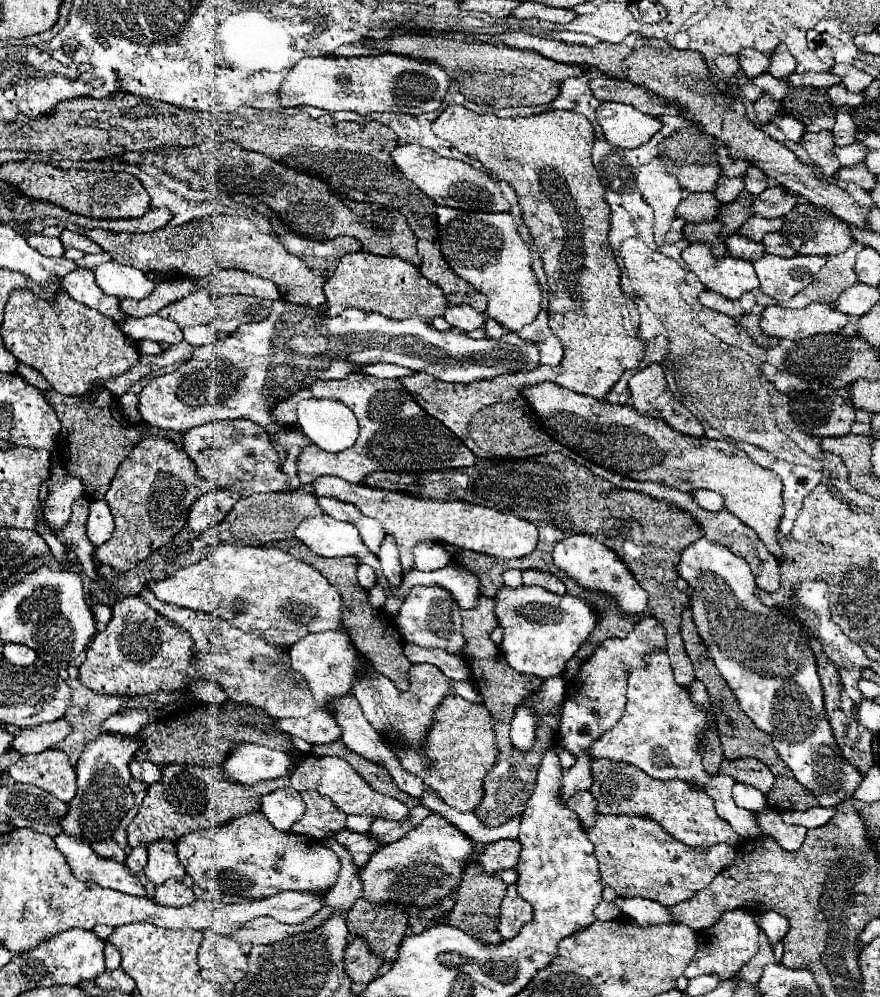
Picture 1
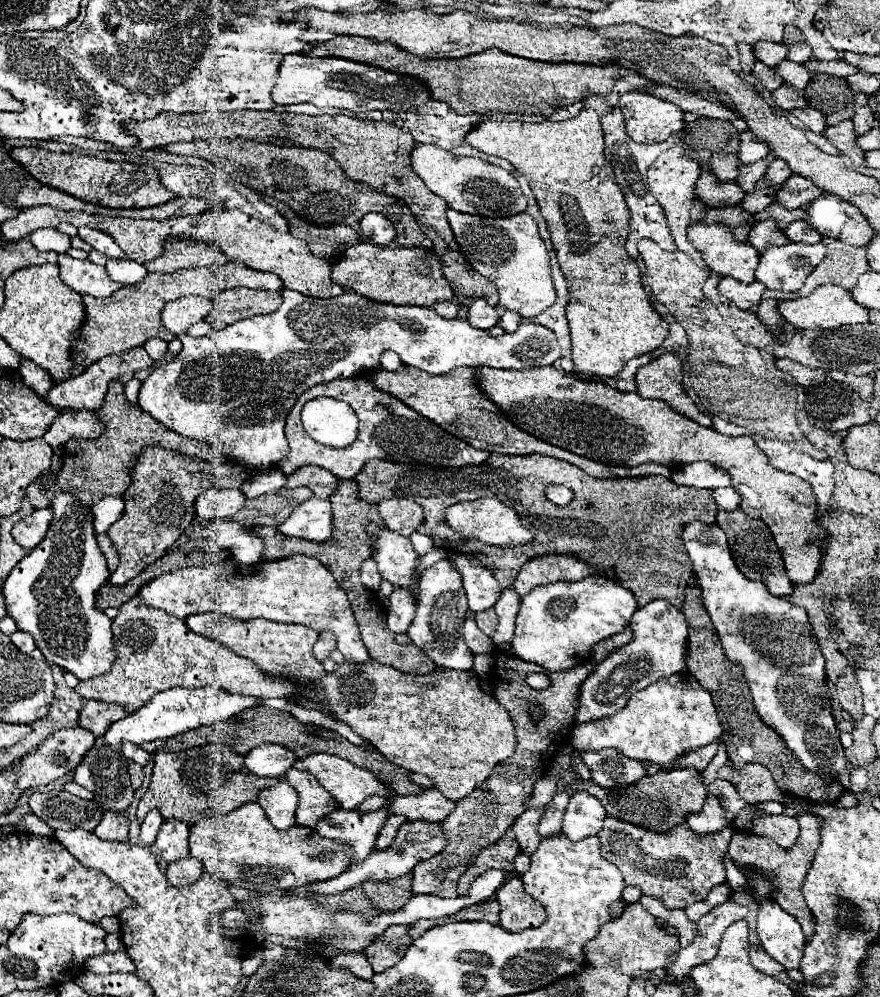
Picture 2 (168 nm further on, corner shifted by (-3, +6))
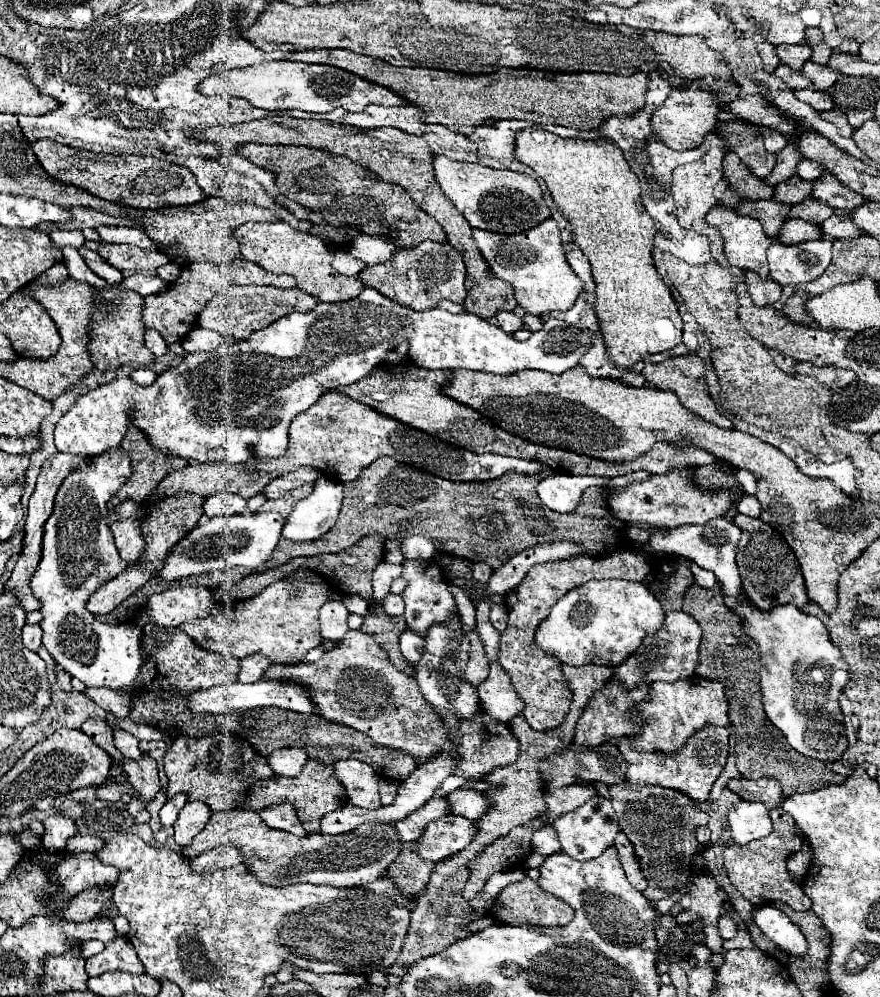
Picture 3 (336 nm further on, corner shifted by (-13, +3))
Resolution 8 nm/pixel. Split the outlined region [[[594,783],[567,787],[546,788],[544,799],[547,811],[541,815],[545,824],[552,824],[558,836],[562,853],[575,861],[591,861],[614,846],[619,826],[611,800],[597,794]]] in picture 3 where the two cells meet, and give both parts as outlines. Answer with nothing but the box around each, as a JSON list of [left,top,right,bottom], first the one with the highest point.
[[541,784,598,824],[551,794,619,862]]

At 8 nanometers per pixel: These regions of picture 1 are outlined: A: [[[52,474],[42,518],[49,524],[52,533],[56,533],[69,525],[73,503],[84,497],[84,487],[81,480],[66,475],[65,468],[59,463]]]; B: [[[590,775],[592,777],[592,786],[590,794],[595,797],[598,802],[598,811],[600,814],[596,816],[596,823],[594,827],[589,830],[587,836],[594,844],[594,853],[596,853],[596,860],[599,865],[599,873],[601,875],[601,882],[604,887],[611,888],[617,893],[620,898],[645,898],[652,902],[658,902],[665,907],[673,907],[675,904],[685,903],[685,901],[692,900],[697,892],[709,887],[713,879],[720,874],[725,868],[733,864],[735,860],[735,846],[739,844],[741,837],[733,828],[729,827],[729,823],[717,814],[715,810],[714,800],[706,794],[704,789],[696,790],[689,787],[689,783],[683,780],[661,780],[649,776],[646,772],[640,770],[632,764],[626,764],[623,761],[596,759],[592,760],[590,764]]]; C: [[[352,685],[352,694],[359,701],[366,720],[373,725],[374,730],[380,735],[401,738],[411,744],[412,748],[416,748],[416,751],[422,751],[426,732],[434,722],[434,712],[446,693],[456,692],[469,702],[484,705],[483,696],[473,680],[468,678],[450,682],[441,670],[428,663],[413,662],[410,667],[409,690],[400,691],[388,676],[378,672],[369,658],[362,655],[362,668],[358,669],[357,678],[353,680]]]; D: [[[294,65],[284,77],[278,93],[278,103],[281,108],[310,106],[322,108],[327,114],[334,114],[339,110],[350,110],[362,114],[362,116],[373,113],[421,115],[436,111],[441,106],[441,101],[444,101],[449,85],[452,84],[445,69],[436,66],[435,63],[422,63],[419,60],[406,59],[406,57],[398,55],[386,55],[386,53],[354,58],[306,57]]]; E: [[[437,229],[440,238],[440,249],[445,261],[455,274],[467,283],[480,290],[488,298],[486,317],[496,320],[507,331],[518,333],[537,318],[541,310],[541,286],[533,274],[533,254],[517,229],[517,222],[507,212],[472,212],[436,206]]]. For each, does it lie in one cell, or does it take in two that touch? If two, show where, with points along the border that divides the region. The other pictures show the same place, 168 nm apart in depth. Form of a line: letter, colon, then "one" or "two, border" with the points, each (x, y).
A: one
B: two, border (600, 814), (649, 817), (674, 837), (693, 847), (708, 847), (719, 842), (734, 847)
C: one
D: one
E: one

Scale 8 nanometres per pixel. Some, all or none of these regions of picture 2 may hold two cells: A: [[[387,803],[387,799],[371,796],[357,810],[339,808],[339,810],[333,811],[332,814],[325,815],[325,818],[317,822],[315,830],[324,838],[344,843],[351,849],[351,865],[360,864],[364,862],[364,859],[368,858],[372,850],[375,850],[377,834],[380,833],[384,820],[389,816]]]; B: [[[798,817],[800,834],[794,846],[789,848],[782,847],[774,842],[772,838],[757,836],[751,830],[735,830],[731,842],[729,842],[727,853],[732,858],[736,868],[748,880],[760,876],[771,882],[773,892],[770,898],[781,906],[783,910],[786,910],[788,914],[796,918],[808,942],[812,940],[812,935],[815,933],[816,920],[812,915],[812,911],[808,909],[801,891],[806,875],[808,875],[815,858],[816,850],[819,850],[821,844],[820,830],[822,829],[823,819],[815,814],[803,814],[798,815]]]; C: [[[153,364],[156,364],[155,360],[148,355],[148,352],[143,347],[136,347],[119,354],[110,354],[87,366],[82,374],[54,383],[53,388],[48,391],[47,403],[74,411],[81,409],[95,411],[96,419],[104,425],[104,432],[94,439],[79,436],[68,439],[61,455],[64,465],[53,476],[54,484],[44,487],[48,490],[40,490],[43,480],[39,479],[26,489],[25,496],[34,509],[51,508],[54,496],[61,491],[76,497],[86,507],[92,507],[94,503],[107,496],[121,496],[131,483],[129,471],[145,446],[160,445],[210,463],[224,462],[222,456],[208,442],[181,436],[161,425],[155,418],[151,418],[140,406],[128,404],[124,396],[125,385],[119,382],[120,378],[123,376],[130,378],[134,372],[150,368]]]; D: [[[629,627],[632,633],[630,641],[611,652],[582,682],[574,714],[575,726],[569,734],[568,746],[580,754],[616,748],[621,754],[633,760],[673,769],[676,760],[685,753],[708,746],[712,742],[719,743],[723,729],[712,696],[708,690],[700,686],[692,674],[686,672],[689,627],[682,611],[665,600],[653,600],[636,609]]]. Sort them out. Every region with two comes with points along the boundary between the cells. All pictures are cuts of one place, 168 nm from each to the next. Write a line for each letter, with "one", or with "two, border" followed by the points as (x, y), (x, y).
A: two, border (386, 804), (380, 809), (368, 813), (356, 810)
B: one
C: two, border (118, 381), (114, 380), (108, 386), (104, 402), (95, 411)
D: two, border (685, 672), (677, 672), (661, 677), (638, 691), (634, 691), (616, 713), (575, 725)

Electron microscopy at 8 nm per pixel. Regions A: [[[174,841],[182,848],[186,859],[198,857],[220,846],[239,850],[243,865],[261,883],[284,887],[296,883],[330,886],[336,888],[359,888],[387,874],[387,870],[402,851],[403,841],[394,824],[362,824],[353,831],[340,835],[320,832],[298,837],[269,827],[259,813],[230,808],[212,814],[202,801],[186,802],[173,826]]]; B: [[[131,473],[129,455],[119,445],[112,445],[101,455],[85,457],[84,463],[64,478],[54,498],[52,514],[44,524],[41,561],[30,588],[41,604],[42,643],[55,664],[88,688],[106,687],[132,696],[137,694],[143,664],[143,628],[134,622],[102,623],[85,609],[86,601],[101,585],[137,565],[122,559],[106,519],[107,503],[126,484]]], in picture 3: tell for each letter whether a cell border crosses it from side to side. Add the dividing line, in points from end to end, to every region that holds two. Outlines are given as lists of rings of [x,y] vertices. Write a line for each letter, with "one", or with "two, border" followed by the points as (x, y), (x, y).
A: two, border (212, 814), (203, 828), (182, 848)
B: one

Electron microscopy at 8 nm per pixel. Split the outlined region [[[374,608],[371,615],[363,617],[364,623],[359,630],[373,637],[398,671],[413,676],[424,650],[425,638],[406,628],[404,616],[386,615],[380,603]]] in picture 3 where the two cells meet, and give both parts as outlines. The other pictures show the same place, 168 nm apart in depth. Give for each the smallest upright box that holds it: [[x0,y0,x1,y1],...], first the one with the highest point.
[[359,603,415,676],[399,628,425,668]]

